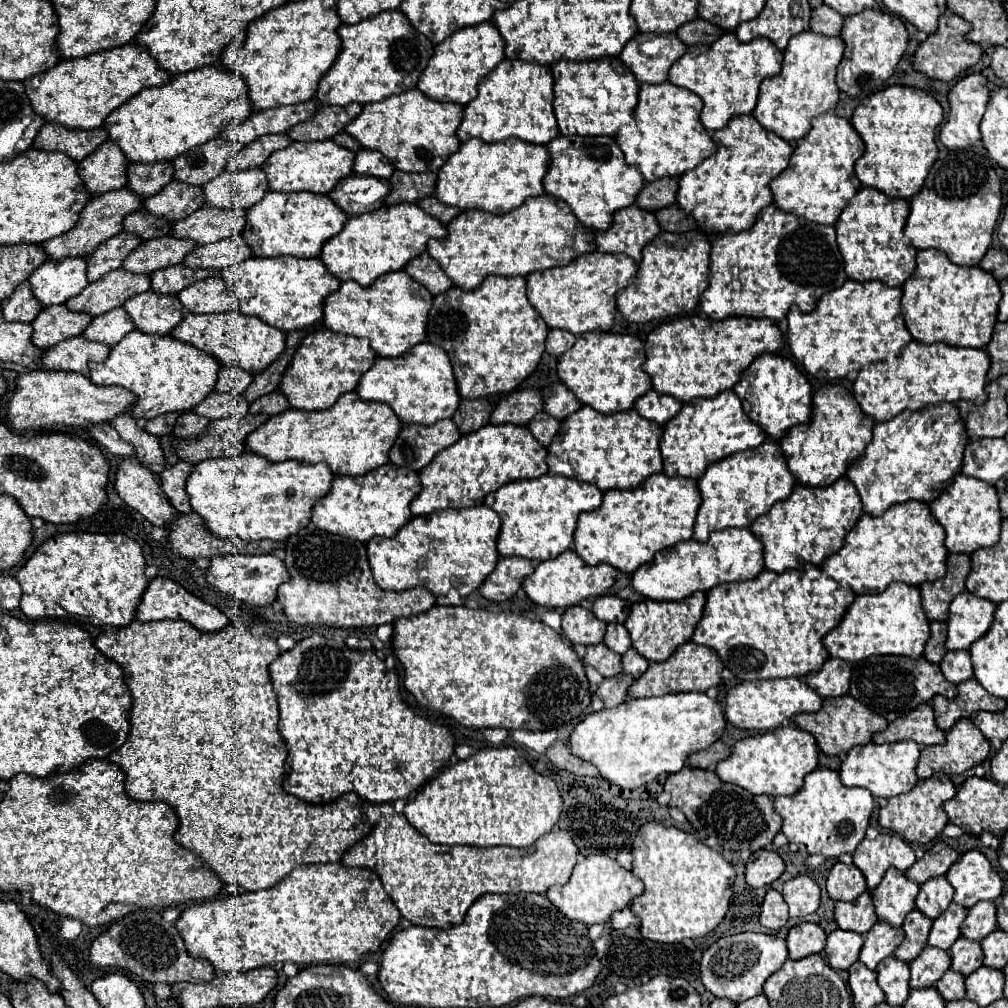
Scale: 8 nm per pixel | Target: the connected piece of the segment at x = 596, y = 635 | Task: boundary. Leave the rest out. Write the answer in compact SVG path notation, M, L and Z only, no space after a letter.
M570 606L562 614L562 632L570 642L584 646L600 644L606 632L606 622L598 620L590 610L582 606Z

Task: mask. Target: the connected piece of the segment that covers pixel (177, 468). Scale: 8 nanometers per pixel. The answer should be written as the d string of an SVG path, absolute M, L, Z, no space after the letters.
M178 462L178 464L174 464L174 466L164 468L164 472L158 476L166 498L170 500L170 504L172 504L180 514L192 512L190 500L188 500L188 494L186 494L186 480L188 480L190 472L192 472L192 464L188 464L188 462Z

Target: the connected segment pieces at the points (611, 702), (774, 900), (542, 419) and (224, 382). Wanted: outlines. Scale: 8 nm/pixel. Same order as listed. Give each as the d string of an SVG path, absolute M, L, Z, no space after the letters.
M620 674L614 678L604 678L602 684L596 688L596 696L604 702L604 706L618 706L626 700L626 690L634 682L632 676Z
M770 888L764 896L764 902L762 902L760 924L770 930L778 930L786 924L786 920L788 920L788 906L786 906L782 894Z
M538 412L528 424L528 430L532 432L532 436L536 436L536 440L544 446L550 444L552 436L558 432L558 428L560 428L560 420L548 416L546 412Z
M220 366L218 380L216 380L216 392L242 394L250 382L252 382L250 372L240 370L238 366Z

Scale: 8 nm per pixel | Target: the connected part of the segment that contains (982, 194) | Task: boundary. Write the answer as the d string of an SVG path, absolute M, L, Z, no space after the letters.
M940 146L938 160L930 168L922 190L910 200L904 236L918 250L936 248L958 266L978 266L990 246L1000 208L1000 178L992 162L972 150L948 150Z

